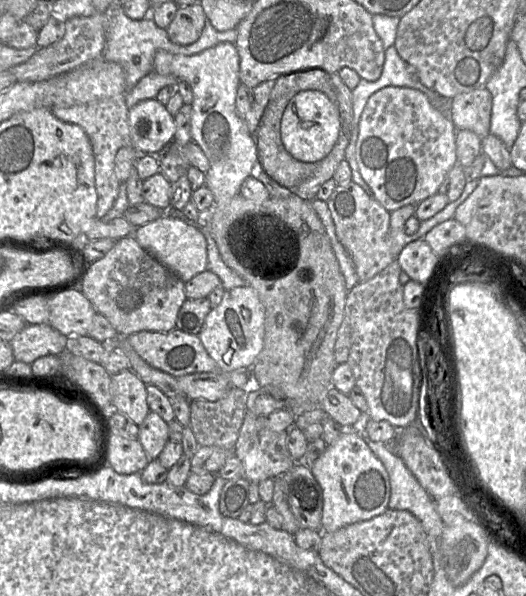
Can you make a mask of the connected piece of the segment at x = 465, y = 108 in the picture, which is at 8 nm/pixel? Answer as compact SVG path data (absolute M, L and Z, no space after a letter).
M479 88L453 97L449 101L449 118L457 130L470 130L482 139L490 133L491 108L491 93Z

